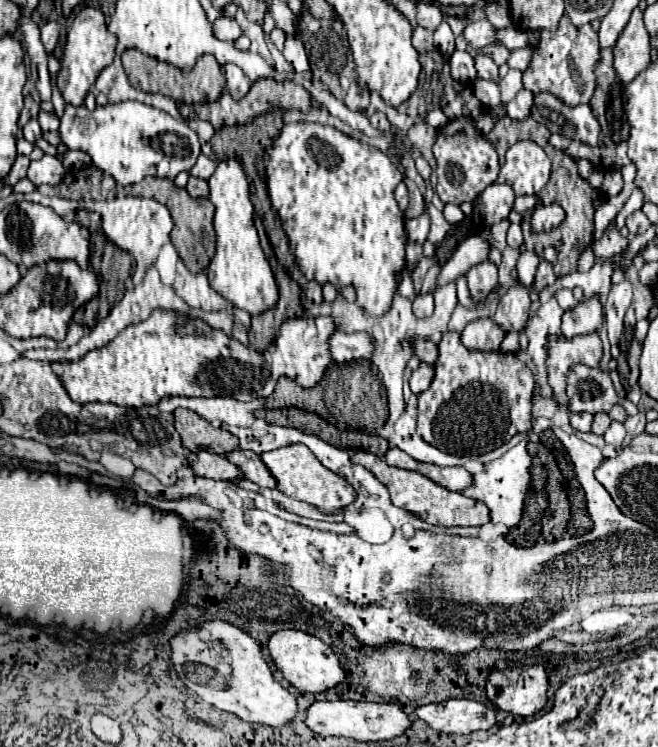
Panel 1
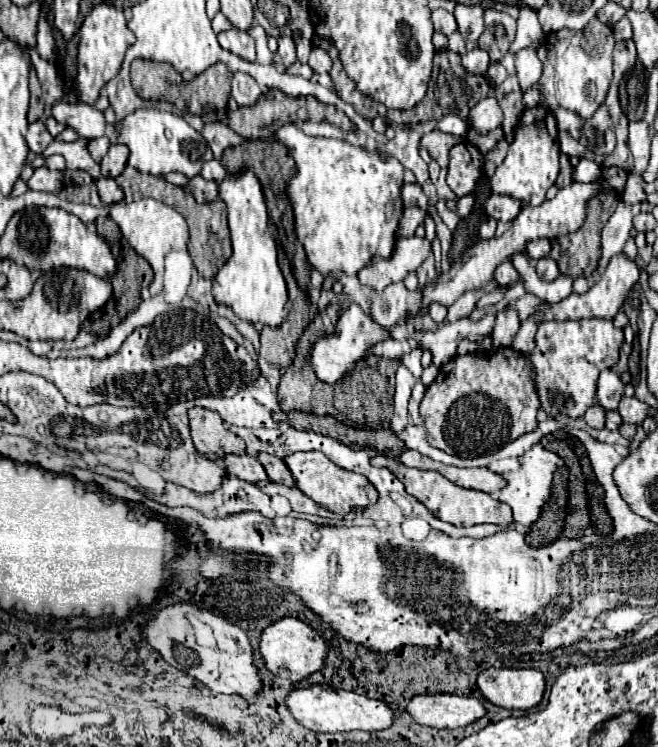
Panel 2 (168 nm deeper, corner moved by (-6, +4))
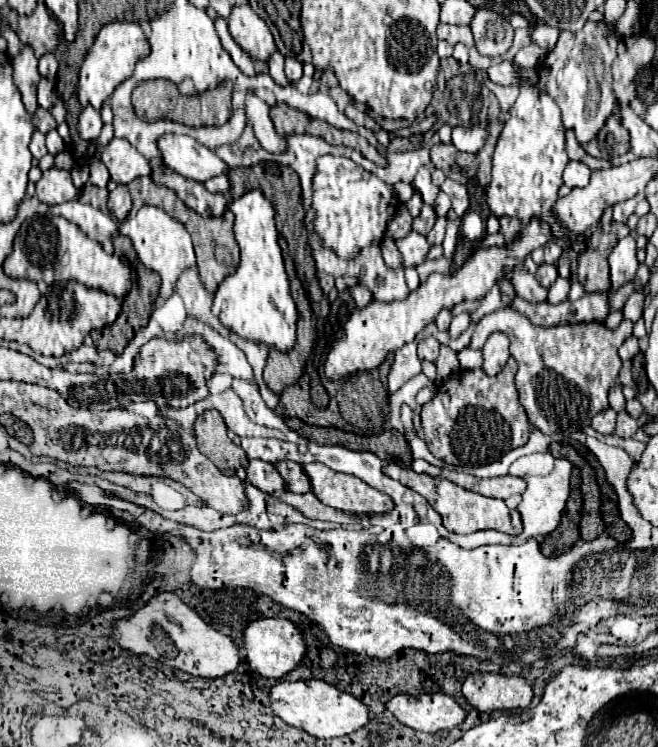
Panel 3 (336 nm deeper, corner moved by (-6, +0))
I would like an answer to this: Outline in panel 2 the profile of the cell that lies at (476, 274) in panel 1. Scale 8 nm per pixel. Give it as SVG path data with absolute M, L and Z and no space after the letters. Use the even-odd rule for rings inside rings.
M504 261L502 265L496 267L492 279L494 279L498 285L514 285L516 281L520 281L520 275L518 275L518 271L512 267L510 261Z

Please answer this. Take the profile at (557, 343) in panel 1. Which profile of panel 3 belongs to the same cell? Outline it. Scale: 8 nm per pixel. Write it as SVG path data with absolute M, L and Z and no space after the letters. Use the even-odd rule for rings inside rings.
M506 307L480 319L470 347L480 349L494 331L508 335L510 353L520 359L514 383L528 421L544 435L552 435L558 431L580 431L590 425L596 413L608 409L608 391L618 383L618 371L622 367L618 347L632 335L632 321L624 319L614 331L598 321L536 327L526 317Z

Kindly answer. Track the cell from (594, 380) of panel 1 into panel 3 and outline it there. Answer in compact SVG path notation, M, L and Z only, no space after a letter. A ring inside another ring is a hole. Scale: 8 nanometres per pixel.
M620 385L612 387L612 389L610 389L610 407L612 407L616 413L620 413L625 410L625 405L626 400L622 392L622 387L620 387Z

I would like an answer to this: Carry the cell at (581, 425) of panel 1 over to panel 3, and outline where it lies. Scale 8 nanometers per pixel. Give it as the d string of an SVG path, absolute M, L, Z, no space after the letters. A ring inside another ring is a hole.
M606 409L604 413L598 413L592 419L592 427L602 435L612 435L614 427L616 427L616 411L614 409Z

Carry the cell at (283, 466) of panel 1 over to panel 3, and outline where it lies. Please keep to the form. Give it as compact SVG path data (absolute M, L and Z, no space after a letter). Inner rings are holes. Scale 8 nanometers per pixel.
M308 463L308 465L304 465L304 471L308 473L308 477L312 481L312 493L316 493L316 497L320 497L320 501L324 501L324 505L332 505L334 509L342 509L344 513L352 513L352 515L386 513L394 507L394 501L386 493L372 489L370 485L366 485L362 479L358 479L354 475L332 471L324 463Z

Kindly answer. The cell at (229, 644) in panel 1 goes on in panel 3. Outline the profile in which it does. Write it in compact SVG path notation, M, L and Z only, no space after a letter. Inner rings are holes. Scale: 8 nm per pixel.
M158 593L134 615L114 621L112 639L122 649L134 655L148 655L168 667L182 669L194 677L224 677L240 663L238 647L232 643L232 639L204 623L200 615L186 603L182 603L180 597L174 597L174 593Z

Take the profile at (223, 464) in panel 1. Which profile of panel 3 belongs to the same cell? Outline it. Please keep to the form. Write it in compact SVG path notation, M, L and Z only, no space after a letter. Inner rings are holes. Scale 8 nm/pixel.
M258 459L250 461L250 465L246 467L246 475L248 475L248 481L264 493L274 493L274 491L286 489L282 475L276 471L276 467L272 463L258 461Z

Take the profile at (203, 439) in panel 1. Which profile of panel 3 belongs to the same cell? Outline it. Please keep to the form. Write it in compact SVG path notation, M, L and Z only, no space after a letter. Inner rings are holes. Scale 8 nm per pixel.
M216 409L204 411L196 423L194 433L198 441L198 449L224 473L224 475L236 475L238 467L244 467L248 463L244 449L234 445L228 437L226 423L222 415Z

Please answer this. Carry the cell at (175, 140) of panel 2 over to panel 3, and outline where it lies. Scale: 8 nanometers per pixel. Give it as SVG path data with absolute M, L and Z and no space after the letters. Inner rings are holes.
M170 133L158 141L158 147L162 151L164 165L186 179L204 183L228 171L228 165L224 165L224 161L216 157L214 151L200 145L192 137Z

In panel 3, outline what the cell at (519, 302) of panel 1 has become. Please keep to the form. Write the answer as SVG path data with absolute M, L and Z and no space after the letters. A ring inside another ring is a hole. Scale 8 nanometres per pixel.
M498 331L492 333L492 335L486 339L486 343L484 343L484 347L482 347L482 359L484 359L482 371L484 371L486 375L496 375L496 373L502 371L502 367L506 365L508 357L510 357L508 345L510 345L508 337L506 337L504 333L498 333Z

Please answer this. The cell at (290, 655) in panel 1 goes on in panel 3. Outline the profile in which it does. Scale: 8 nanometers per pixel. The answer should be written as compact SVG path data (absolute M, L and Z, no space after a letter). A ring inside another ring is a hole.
M256 619L246 625L244 629L244 649L248 667L268 679L280 679L288 671L292 671L304 657L306 645L298 629L288 619Z

